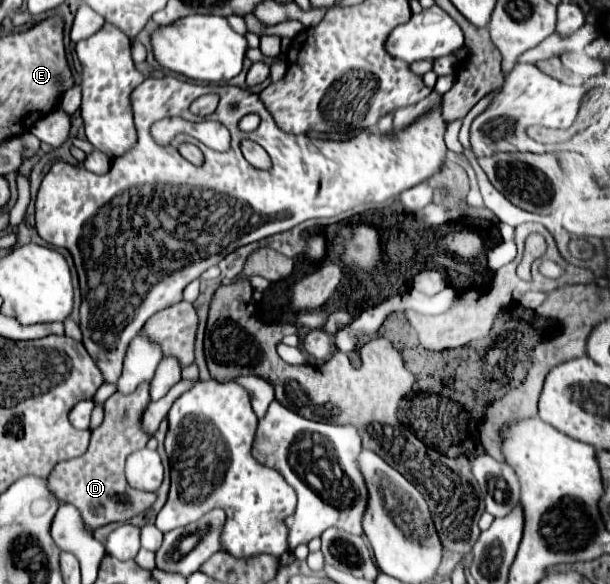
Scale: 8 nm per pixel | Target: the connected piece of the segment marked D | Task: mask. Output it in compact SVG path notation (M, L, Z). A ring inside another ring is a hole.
M141 384L129 396L115 392L105 402L103 424L91 432L91 444L87 452L67 462L59 462L47 480L49 490L53 492L53 496L57 496L59 502L73 502L73 506L81 512L87 532L95 532L97 528L111 522L127 522L155 502L155 494L131 488L123 472L125 458L131 452L141 450L149 440L149 436L141 430L141 412L147 404L149 384Z

